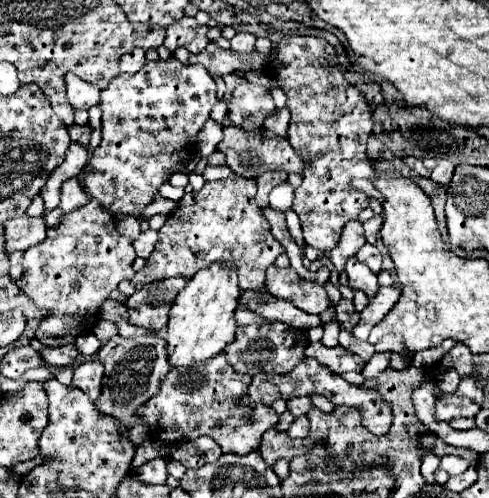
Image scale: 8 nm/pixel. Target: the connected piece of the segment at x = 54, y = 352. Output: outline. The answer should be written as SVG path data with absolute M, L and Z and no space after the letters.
M64 345L64 347L42 347L40 349L40 357L48 363L48 365L56 365L56 367L70 367L74 365L76 357L78 357L78 349L74 345Z

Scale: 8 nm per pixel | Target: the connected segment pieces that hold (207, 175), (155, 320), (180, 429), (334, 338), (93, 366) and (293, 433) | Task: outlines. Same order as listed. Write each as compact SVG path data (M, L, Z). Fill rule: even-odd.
M206 165L204 171L202 171L202 177L204 177L206 181L226 179L226 177L232 177L232 175L234 175L234 173L232 173L228 167L224 167L224 165Z
M170 277L142 287L142 291L128 297L130 323L146 327L150 331L160 331L168 323L168 311L174 303L178 291L188 283L184 277Z
M224 353L212 357L208 363L172 367L160 381L158 395L140 405L136 415L148 423L152 441L182 443L208 435L222 447L224 453L246 455L248 451L260 449L262 435L278 423L278 415L270 405L250 403L248 407L240 407L240 395L248 391L250 381L250 375L240 375L226 363ZM248 411L252 411L252 423L248 423Z
M336 319L325 323L323 325L323 338L321 339L321 342L326 345L327 347L335 347L339 345L338 342L338 336L341 331L340 326L338 325L338 322Z
M86 361L86 363L76 367L72 385L82 389L94 401L100 395L102 375L104 375L104 367L102 367L100 361Z
M298 417L296 421L292 423L292 427L289 428L287 434L293 439L303 439L310 433L310 423L308 423L308 417Z

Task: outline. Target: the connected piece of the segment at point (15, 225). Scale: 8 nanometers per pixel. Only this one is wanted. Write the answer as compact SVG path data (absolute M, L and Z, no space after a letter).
M16 217L4 223L6 227L6 251L26 251L28 247L46 239L46 221L44 217Z

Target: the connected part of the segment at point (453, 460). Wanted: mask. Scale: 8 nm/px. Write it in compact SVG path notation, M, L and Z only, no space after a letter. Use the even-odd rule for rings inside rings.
M446 455L446 457L440 459L440 467L446 469L450 475L460 475L460 473L464 473L470 467L470 463L466 459L462 459L462 457Z

